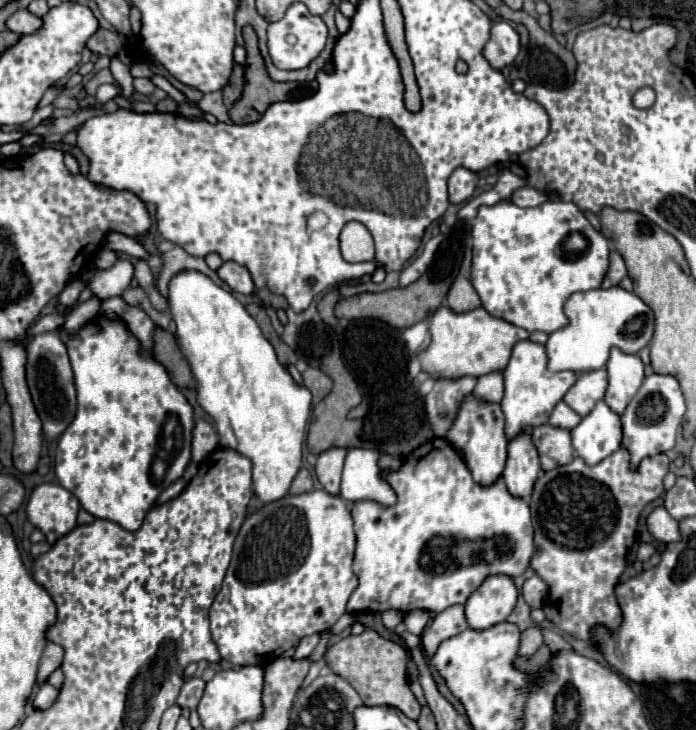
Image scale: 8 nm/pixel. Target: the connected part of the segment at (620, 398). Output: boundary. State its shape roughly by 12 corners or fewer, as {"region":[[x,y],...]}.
{"region":[[612,349],[608,407],[622,415],[644,379],[638,355]]}

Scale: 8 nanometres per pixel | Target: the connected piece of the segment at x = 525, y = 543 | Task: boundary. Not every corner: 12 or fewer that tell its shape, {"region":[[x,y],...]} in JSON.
{"region":[[436,437],[358,501],[350,613],[440,613],[534,553]]}

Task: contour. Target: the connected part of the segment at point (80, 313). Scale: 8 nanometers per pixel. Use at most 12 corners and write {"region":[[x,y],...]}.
{"region":[[98,297],[80,303],[64,321],[66,331],[76,331],[100,311]]}

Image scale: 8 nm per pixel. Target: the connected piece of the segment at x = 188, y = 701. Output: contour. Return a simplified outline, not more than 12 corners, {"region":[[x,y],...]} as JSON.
{"region":[[200,677],[186,679],[176,705],[194,709],[204,683]]}

